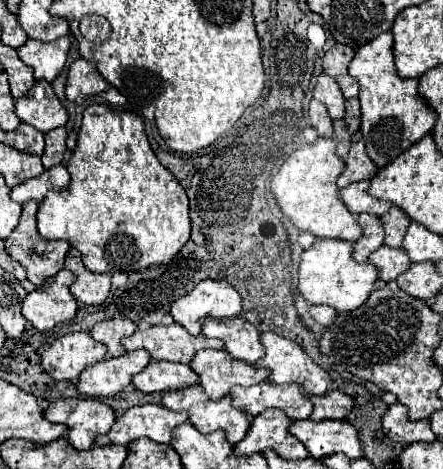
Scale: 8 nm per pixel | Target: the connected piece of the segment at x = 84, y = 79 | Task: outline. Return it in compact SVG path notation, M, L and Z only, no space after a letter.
M77 59L71 63L67 73L67 83L65 83L65 97L69 101L75 101L79 95L89 97L107 89L109 89L109 83L97 73L93 61Z

